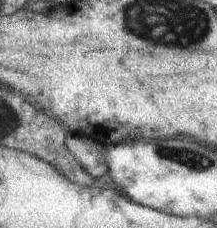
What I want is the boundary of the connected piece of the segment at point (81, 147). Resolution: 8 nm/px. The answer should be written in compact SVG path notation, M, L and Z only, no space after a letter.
M71 131L68 133L69 135L66 135L67 147L74 153L82 168L97 179L103 175L110 175L107 165L108 146L101 145L97 143L97 140L93 141L89 137L83 137L83 134L71 135Z

